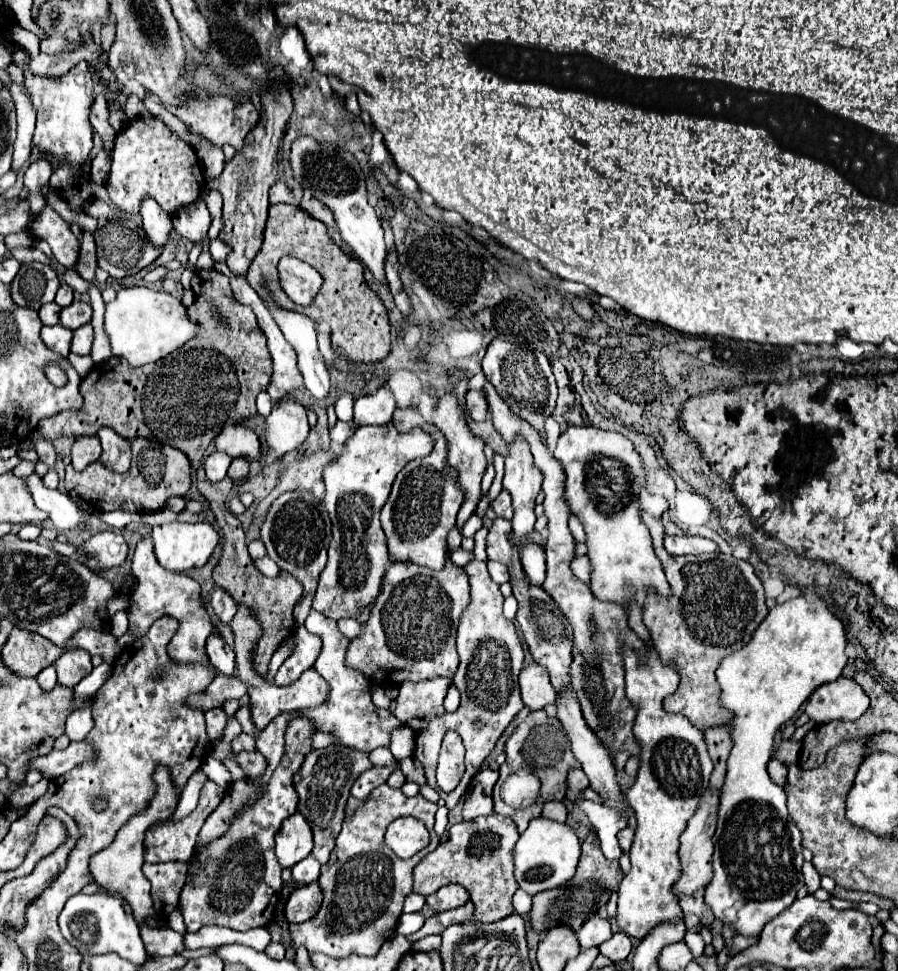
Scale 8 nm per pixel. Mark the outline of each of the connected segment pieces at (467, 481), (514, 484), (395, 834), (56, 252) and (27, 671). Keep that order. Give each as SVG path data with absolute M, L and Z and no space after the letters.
M444 393L442 397L438 397L438 403L434 405L432 409L432 419L434 419L434 425L444 433L444 437L448 439L448 465L458 469L458 475L460 475L460 485L464 487L466 491L466 501L458 513L458 529L462 529L464 521L474 513L476 509L476 501L480 497L480 481L482 481L482 475L484 475L484 469L486 469L486 457L482 453L482 447L484 443L480 441L480 437L476 437L468 423L466 423L466 415L464 415L464 409L458 405L458 399L454 393Z
M516 437L512 445L508 445L506 455L506 471L504 471L504 489L512 495L514 519L512 531L516 537L526 537L534 531L534 501L540 493L542 473L536 469L530 449L522 437Z
M400 817L388 825L384 839L400 859L410 859L428 845L430 833L416 817Z
M44 207L42 215L34 217L30 231L36 239L46 239L52 255L64 267L74 267L78 261L78 237L70 231L70 225L50 207Z
M14 627L4 649L4 663L22 677L36 677L44 667L52 665L64 651L46 637Z

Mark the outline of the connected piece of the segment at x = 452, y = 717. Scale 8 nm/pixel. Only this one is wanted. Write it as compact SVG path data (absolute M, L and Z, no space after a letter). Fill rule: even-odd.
M472 559L464 569L470 577L470 603L468 603L468 609L464 609L464 613L460 617L460 625L458 625L460 667L458 667L456 675L452 677L452 683L462 693L462 703L460 703L458 711L444 713L442 719L432 719L428 729L424 733L418 733L416 751L414 751L414 757L424 765L428 785L440 793L440 797L444 799L448 809L454 809L458 805L458 801L466 793L472 777L480 771L480 765L492 753L492 749L496 747L496 741L500 739L504 729L510 725L510 721L516 717L516 713L524 707L524 703L520 699L520 687L518 687L518 675L522 671L524 651L522 651L522 643L516 635L514 623L502 615L504 597L502 597L498 585L490 579L484 561ZM476 719L486 721L484 729L474 727ZM448 731L456 731L464 739L466 773L464 773L460 785L452 793L442 793L436 785L434 769L436 769L436 759L438 759L442 737ZM420 745L422 745L422 755L420 755Z

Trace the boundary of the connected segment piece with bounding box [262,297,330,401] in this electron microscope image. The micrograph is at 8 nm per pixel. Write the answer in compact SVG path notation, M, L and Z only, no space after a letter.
M262 297L262 301L264 305L268 305L272 319L276 321L276 325L280 325L284 337L292 341L306 389L314 395L314 399L326 399L330 391L330 377L316 345L316 323L302 313L280 309L270 301L270 297Z

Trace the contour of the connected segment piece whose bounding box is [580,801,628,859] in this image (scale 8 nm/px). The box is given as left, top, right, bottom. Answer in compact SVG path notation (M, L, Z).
M582 801L580 807L584 809L584 813L588 815L592 827L598 833L602 851L608 855L608 859L620 859L622 857L622 849L618 845L616 833L624 827L628 827L628 815L608 809L606 805L598 805L594 801Z

